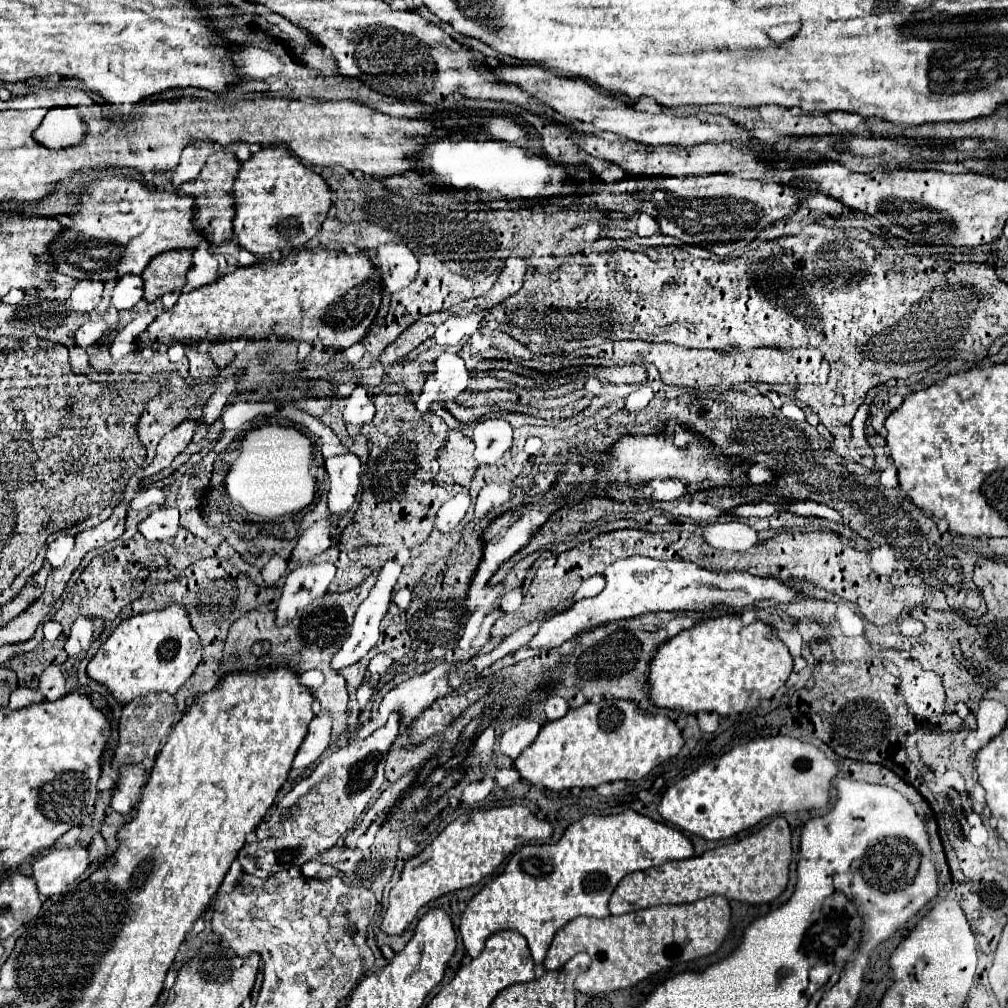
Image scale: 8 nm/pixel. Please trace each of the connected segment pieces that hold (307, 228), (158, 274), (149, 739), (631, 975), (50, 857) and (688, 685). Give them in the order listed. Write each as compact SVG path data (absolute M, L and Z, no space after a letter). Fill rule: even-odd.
M267 146L243 162L235 180L235 236L257 258L287 248L303 248L321 228L333 204L325 178L303 166L287 146Z
M189 250L163 252L163 256L157 256L153 262L149 262L149 268L141 274L145 282L145 300L153 302L167 292L181 290L187 282L185 274L191 264L193 256Z
M165 692L149 694L149 696L137 698L131 704L123 706L123 714L119 720L119 740L117 740L117 748L115 748L111 766L119 768L123 764L153 760L169 736L175 710L177 710L175 698L171 694L165 694Z
M711 896L679 906L653 906L607 918L577 916L555 934L543 966L545 970L555 970L561 968L573 954L587 952L591 956L591 966L577 976L575 990L583 994L615 992L635 986L647 976L663 968L671 968L673 964L713 954L725 940L729 922L729 902L721 896Z
M81 846L51 850L33 864L33 878L43 896L65 894L89 866L87 850Z
M739 616L709 618L709 620L703 620L703 622L693 624L693 626L687 628L687 630L681 630L677 636L669 638L665 644L659 646L657 656L655 656L655 660L651 662L651 668L649 668L649 698L651 698L651 702L653 702L655 706L675 708L675 710L679 708L679 712L683 712L683 714L697 714L697 712L705 710L705 712L717 712L719 716L729 716L729 714L733 714L733 712L743 712L745 708L757 708L761 700L773 698L773 694L787 682L791 670L793 670L793 658L791 658L791 654L789 654L789 648L787 648L779 638L775 638L773 628L771 628L769 624L765 624L765 622L761 622L761 620L755 620L755 622L751 622L749 626L743 626L743 622L741 622Z

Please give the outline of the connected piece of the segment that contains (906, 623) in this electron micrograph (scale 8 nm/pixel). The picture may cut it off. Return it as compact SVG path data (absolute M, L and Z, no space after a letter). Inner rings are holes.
M905 618L903 622L899 622L899 630L903 630L901 634L905 634L905 636L919 636L925 630L925 626L923 626L921 620Z

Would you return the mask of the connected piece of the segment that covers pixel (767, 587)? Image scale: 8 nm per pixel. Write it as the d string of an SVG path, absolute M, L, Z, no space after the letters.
M631 556L617 560L613 566L609 566L603 572L607 584L603 592L595 598L583 598L573 604L567 612L561 612L559 616L551 616L545 620L539 628L539 632L529 640L529 644L521 646L517 652L505 656L505 660L497 660L491 668L487 668L481 676L487 678L495 672L499 672L505 666L517 664L525 658L539 656L545 650L551 650L555 646L561 646L563 642L575 638L577 634L595 628L597 624L613 622L613 620L623 620L623 618L633 618L641 616L647 612L677 612L677 610L707 610L715 606L731 606L731 608L745 608L745 606L755 606L755 608L771 608L787 602L795 602L801 598L809 598L801 590L791 588L789 584L775 580L775 578L759 578L749 572L711 572L705 570L693 562L683 562L683 560L653 560L645 556Z

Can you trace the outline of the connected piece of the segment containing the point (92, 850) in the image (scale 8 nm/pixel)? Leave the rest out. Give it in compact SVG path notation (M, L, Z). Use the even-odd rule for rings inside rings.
M99 832L93 836L93 842L89 844L89 856L91 856L91 860L99 860L99 858L107 856L107 844Z

